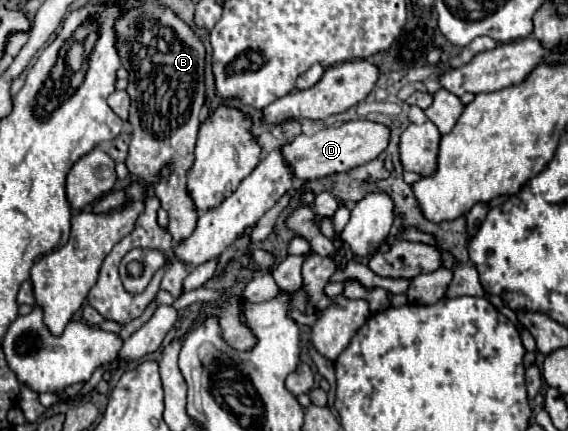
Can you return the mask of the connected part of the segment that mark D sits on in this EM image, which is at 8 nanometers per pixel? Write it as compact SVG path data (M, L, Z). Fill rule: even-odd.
M347 121L339 127L327 127L317 131L315 135L299 135L293 141L281 145L281 153L285 163L289 165L293 177L301 181L309 179L319 179L319 177L329 177L337 175L349 169L355 169L363 163L373 161L389 143L389 129L385 125L373 123L373 121Z

